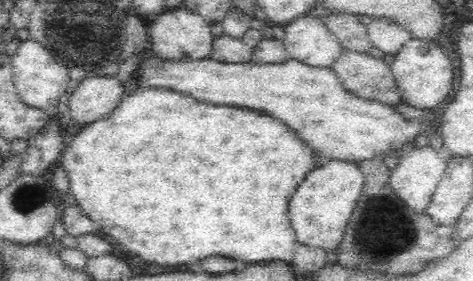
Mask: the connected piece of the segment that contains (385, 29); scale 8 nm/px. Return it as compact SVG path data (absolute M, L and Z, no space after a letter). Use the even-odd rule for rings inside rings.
M385 17L373 18L371 23L364 26L371 46L387 55L397 53L403 45L414 38L411 30L395 20Z

